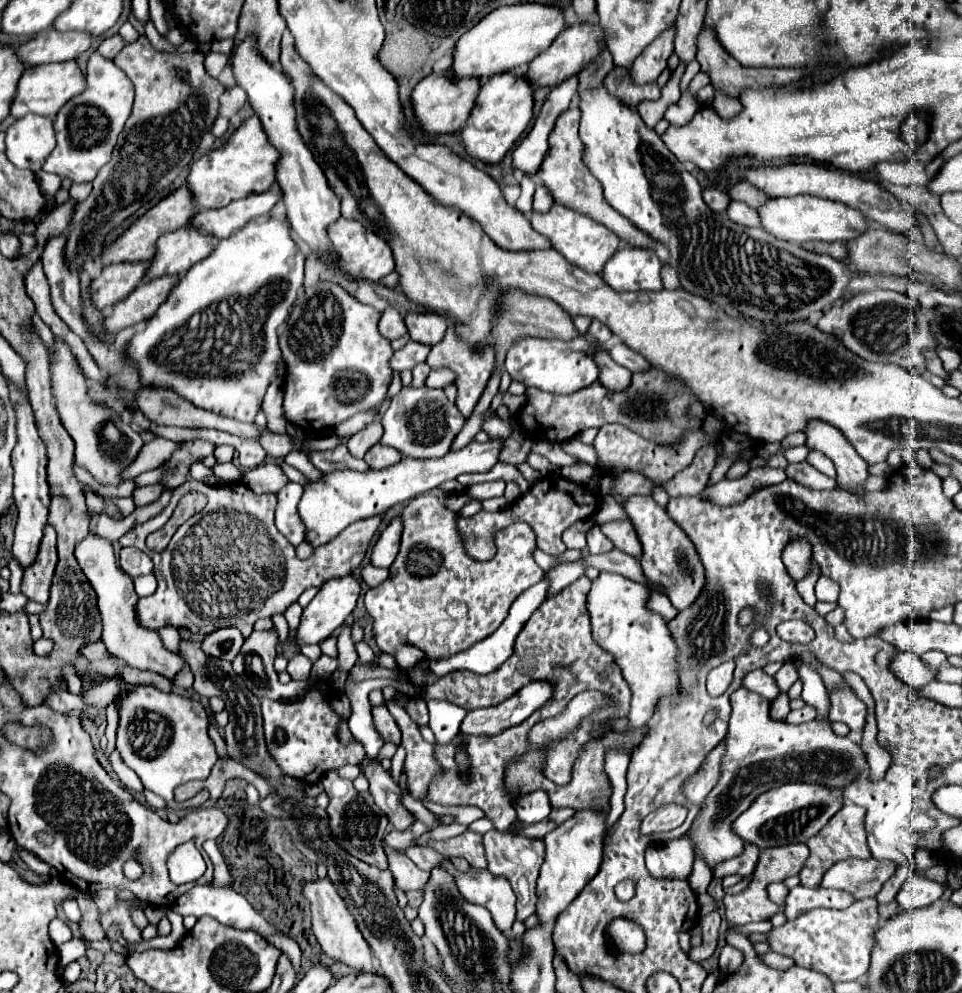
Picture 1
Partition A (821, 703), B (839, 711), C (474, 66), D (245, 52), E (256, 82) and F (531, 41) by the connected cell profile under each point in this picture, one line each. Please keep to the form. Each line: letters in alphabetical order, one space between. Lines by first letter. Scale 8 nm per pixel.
A
B
C F
D E

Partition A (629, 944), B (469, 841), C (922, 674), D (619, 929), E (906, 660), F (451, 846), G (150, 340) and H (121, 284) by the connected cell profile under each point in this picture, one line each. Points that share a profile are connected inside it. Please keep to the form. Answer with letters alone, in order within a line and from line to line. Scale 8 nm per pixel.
A D
B F
C E
G
H

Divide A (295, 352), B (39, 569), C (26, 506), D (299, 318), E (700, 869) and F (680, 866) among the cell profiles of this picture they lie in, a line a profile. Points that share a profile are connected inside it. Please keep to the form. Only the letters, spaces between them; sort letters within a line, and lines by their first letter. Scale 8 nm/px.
A D
B
C
E
F

